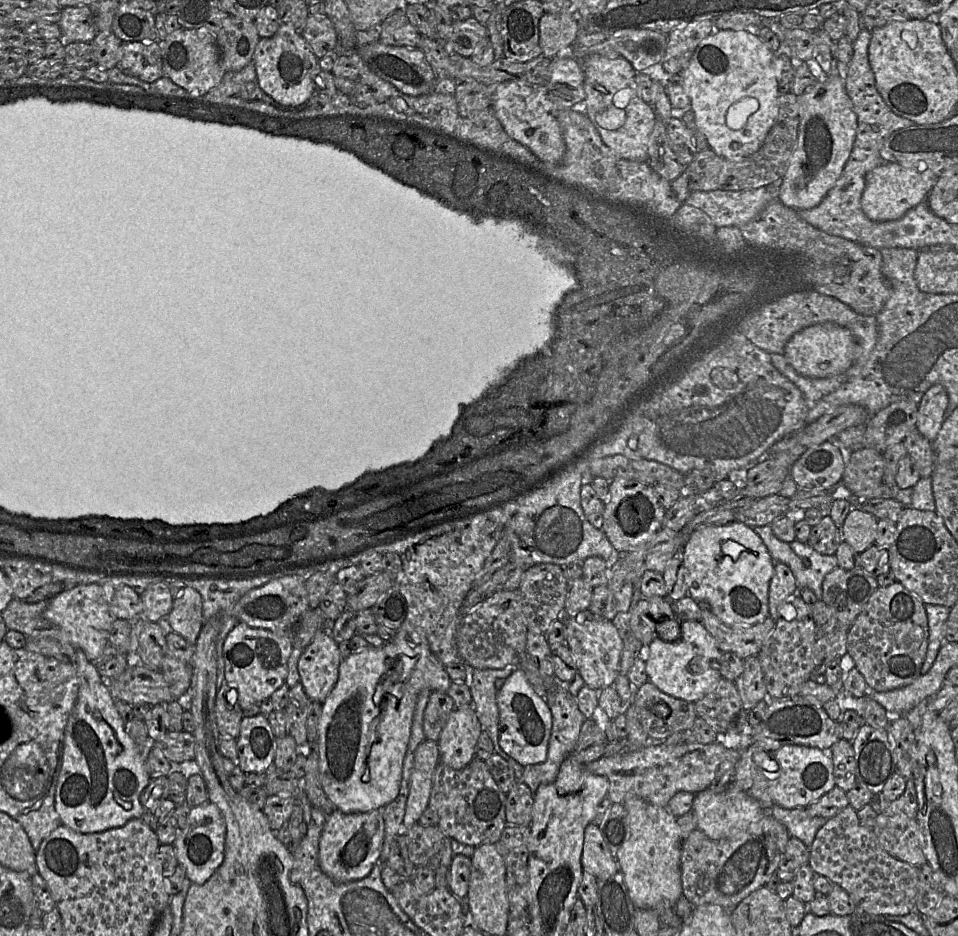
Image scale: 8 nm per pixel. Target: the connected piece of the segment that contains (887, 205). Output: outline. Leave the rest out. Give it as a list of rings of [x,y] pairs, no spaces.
[[[883,162],[866,175],[861,197],[862,210],[869,219],[877,222],[899,219],[916,205],[926,201],[938,179],[939,177],[929,169],[919,171],[915,167]]]

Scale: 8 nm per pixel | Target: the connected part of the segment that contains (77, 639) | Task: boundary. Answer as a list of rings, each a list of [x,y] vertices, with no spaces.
[[[97,584],[78,585],[62,591],[49,600],[45,619],[77,649],[82,650],[91,662],[97,660],[108,644],[108,633],[114,617],[103,589]]]

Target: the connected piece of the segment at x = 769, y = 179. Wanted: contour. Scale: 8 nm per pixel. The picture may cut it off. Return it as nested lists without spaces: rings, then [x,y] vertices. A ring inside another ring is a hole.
[[[792,92],[780,94],[777,119],[759,150],[738,162],[727,160],[717,155],[709,147],[703,133],[698,127],[695,127],[691,109],[684,110],[684,112],[674,112],[673,110],[673,115],[678,116],[684,126],[691,131],[697,146],[697,154],[692,162],[676,180],[671,182],[672,189],[681,203],[684,203],[688,196],[695,191],[738,191],[778,184],[787,171],[791,156],[798,143],[799,103],[798,96]]]

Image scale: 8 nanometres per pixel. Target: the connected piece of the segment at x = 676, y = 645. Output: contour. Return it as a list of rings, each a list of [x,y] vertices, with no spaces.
[[[684,621],[680,623],[678,627],[680,627],[680,630],[676,634],[664,634],[672,639],[667,639],[666,641],[658,635],[651,644],[646,647],[646,673],[648,680],[662,692],[689,703],[696,703],[711,692],[722,678],[717,662],[723,652],[718,648],[715,639],[707,631],[701,621]]]

